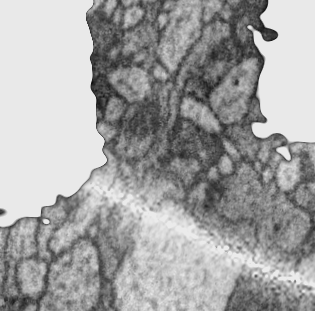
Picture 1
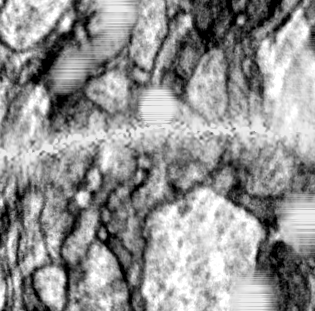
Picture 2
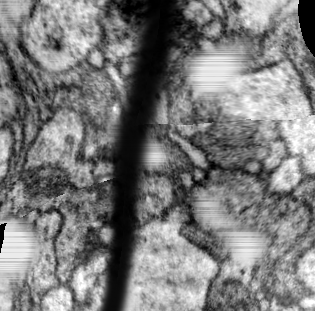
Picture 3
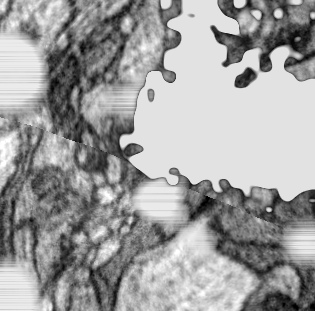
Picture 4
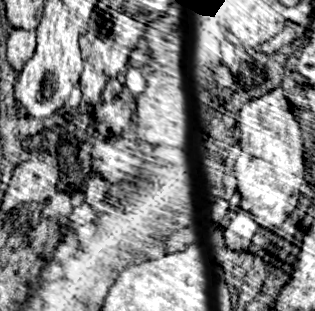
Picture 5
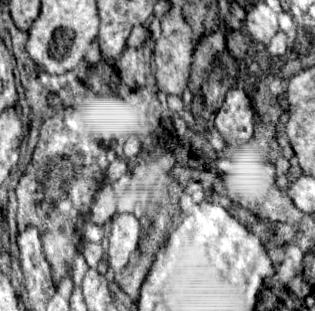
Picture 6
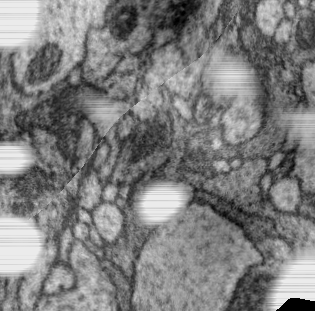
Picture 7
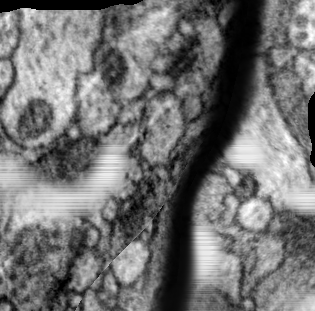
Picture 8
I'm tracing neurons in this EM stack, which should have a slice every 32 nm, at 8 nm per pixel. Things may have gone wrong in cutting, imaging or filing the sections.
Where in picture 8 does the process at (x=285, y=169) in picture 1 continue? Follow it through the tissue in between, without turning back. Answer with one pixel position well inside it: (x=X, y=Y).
(x=256, y=213)

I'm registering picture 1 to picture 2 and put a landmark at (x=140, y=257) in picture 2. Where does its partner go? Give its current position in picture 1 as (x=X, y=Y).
(x=120, y=255)

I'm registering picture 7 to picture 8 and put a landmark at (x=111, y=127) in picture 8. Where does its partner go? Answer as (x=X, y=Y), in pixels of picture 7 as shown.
(x=110, y=75)

